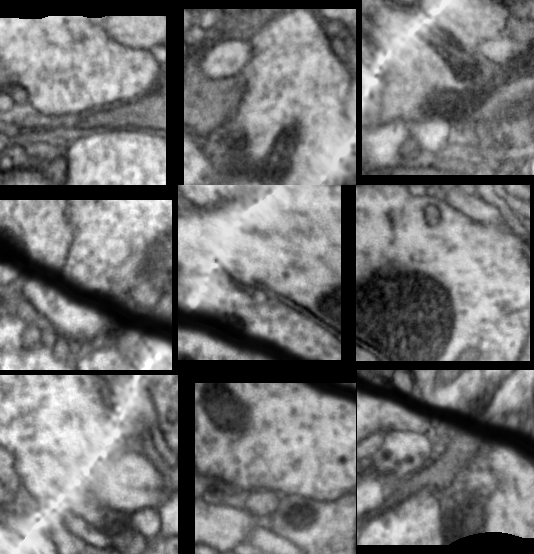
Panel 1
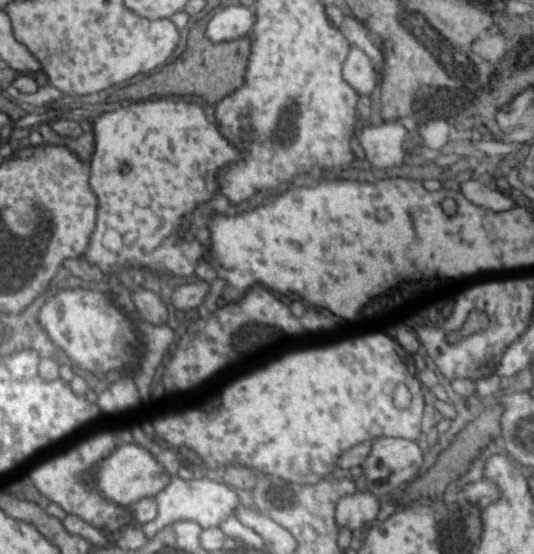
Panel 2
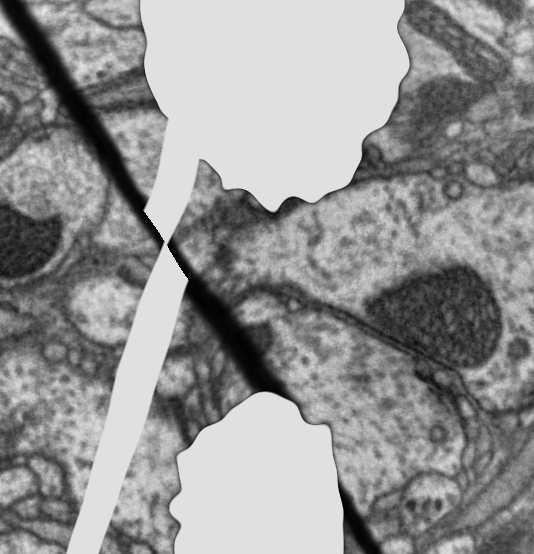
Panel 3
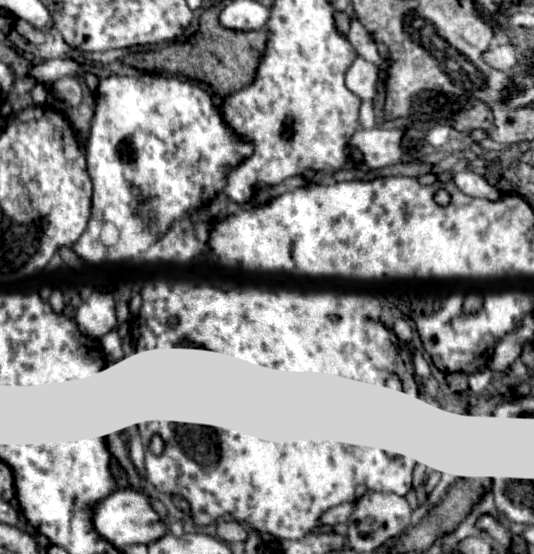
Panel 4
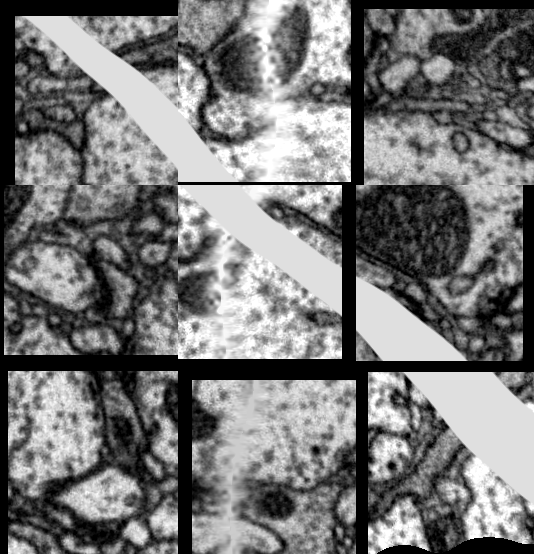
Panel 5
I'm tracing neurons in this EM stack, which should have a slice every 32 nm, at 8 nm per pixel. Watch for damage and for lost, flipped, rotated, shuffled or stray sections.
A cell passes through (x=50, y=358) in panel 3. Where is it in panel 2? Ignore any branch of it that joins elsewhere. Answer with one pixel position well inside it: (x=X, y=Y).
(x=49, y=371)

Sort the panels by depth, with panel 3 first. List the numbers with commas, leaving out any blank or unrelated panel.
3, 4, 2, 1, 5

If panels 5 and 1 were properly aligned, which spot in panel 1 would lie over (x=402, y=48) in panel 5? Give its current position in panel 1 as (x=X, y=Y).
(x=396, y=109)

